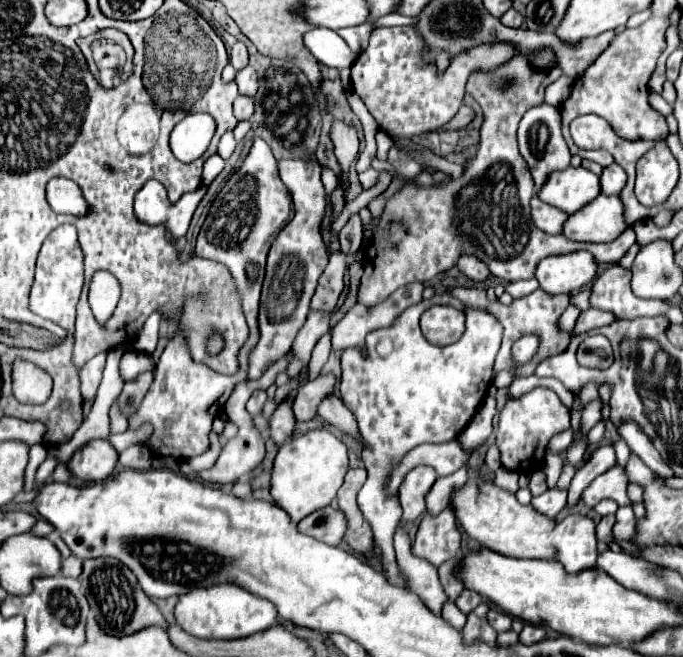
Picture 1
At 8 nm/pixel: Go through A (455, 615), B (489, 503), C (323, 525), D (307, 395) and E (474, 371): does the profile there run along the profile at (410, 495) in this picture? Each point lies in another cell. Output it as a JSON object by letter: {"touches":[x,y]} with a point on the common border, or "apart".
{"A":"apart","B":"apart","C":"apart","D":"apart","E":{"touches":[401,508]}}

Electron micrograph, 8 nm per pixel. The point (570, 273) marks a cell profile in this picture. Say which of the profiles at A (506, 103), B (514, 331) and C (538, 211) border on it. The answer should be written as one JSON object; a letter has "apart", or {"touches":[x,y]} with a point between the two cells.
{"A":{"touches":[565,253]},"B":{"touches":[554,293]},"C":"apart"}

